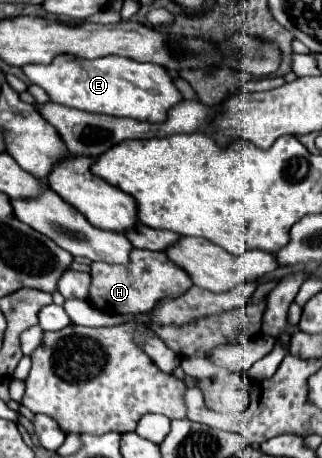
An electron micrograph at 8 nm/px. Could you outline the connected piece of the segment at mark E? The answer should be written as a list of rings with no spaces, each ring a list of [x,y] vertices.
[[[60,55],[50,65],[24,65],[24,73],[34,85],[40,85],[50,95],[50,101],[92,113],[162,123],[166,121],[168,111],[182,101],[180,91],[164,67],[138,63],[118,55],[92,61]]]

